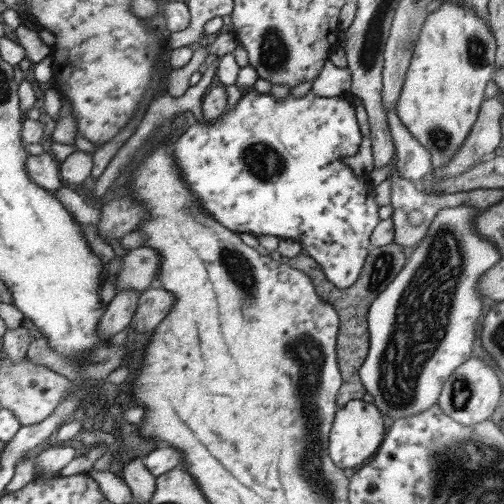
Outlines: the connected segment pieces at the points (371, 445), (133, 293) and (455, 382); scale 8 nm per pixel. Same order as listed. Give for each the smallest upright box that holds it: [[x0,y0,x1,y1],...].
[[327,399,384,470],[97,287,143,342],[436,356,501,426]]

